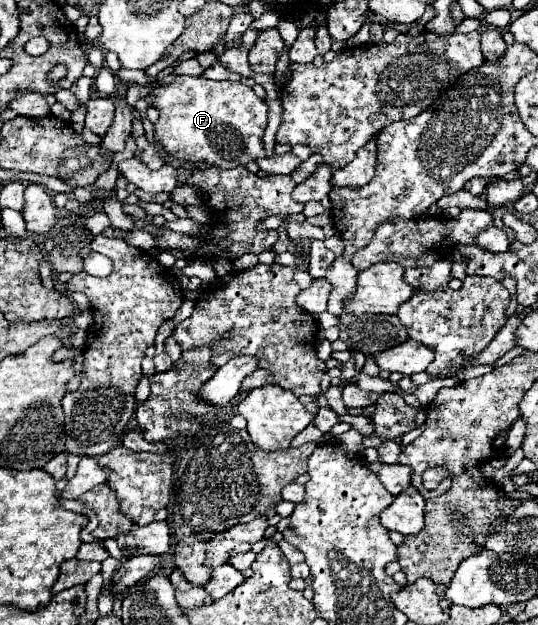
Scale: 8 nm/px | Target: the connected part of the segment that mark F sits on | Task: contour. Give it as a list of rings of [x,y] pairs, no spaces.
[[[176,76],[170,84],[152,88],[148,98],[152,98],[152,106],[160,112],[154,136],[170,156],[188,162],[210,162],[218,168],[246,166],[266,156],[262,136],[268,126],[268,106],[242,82]]]

